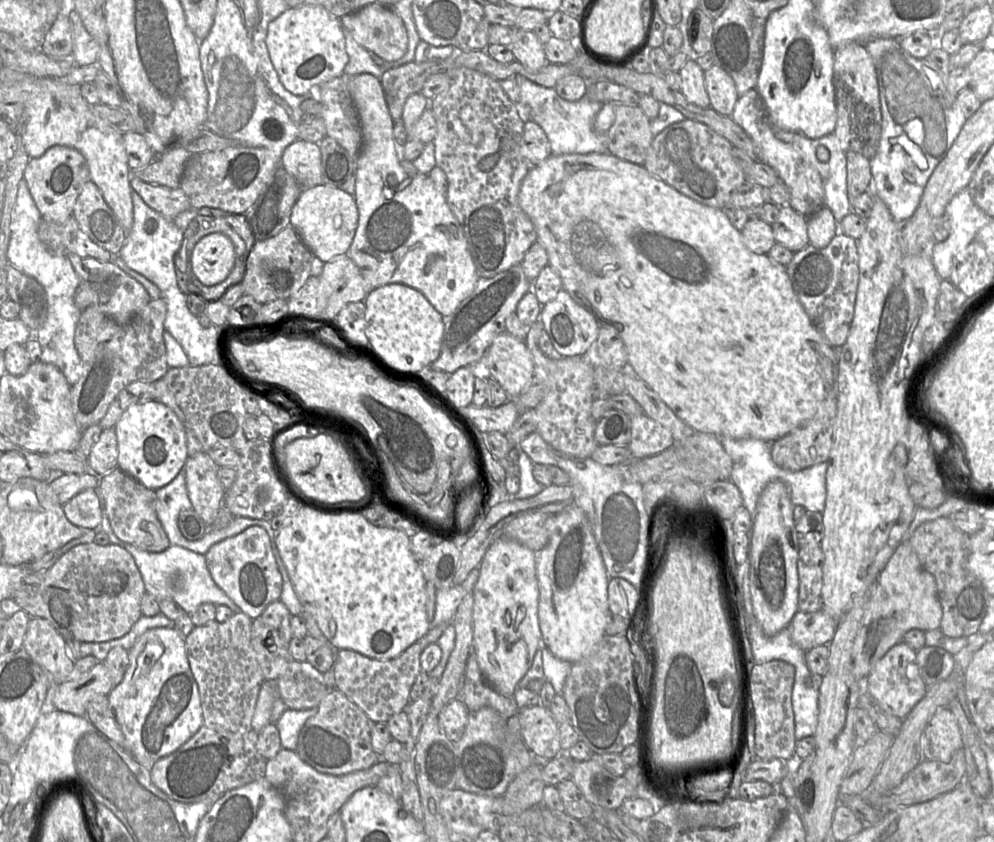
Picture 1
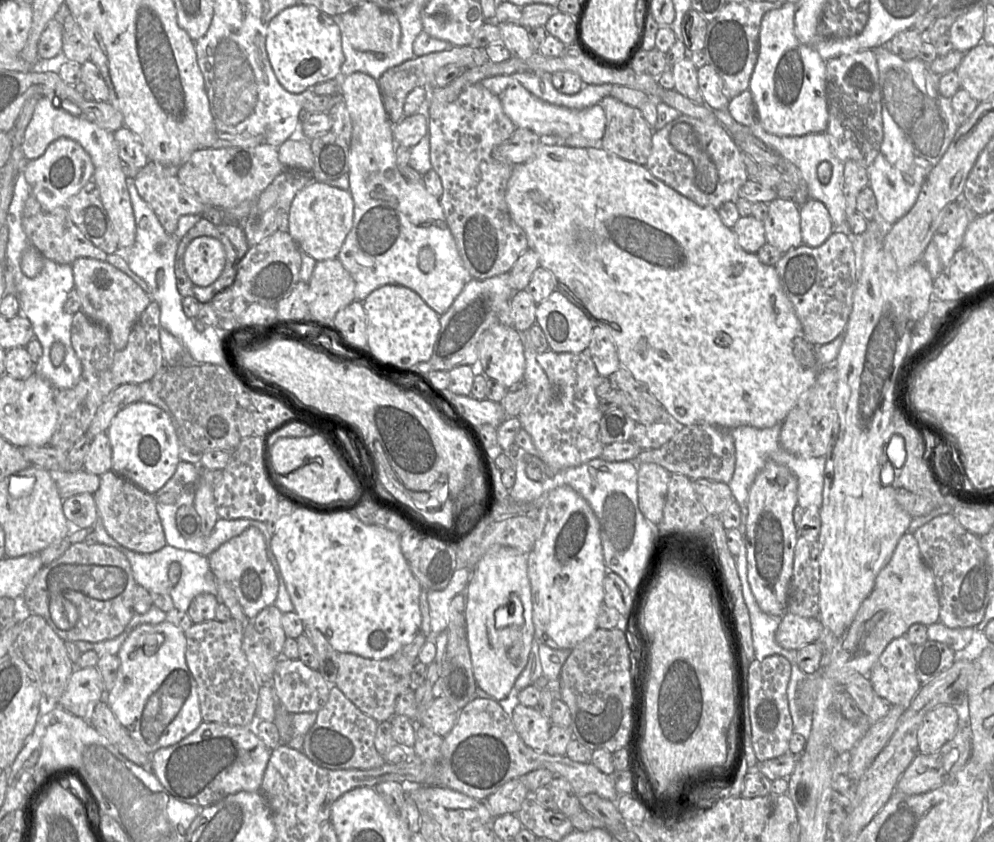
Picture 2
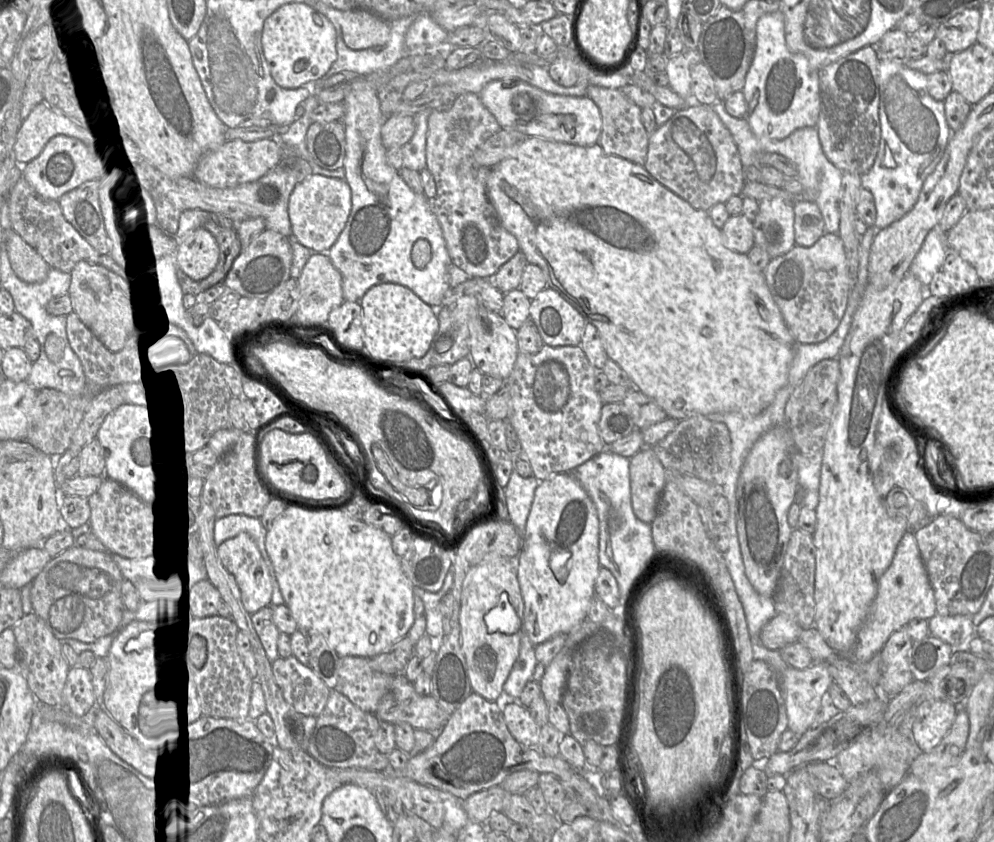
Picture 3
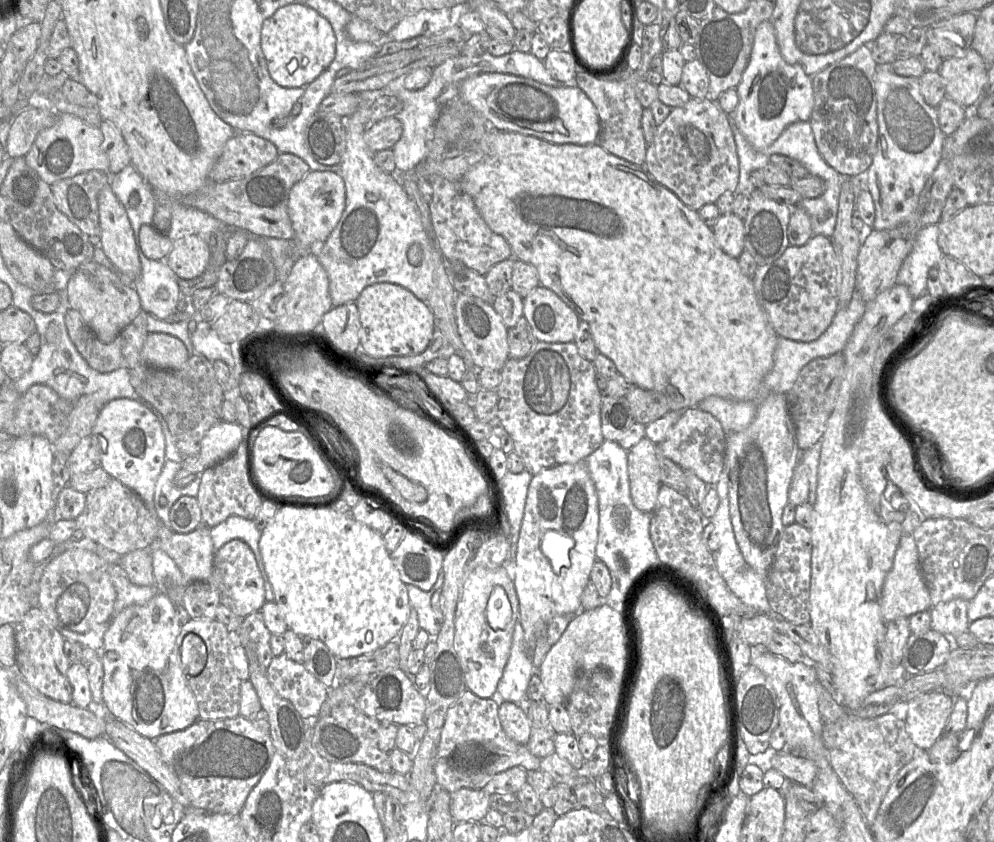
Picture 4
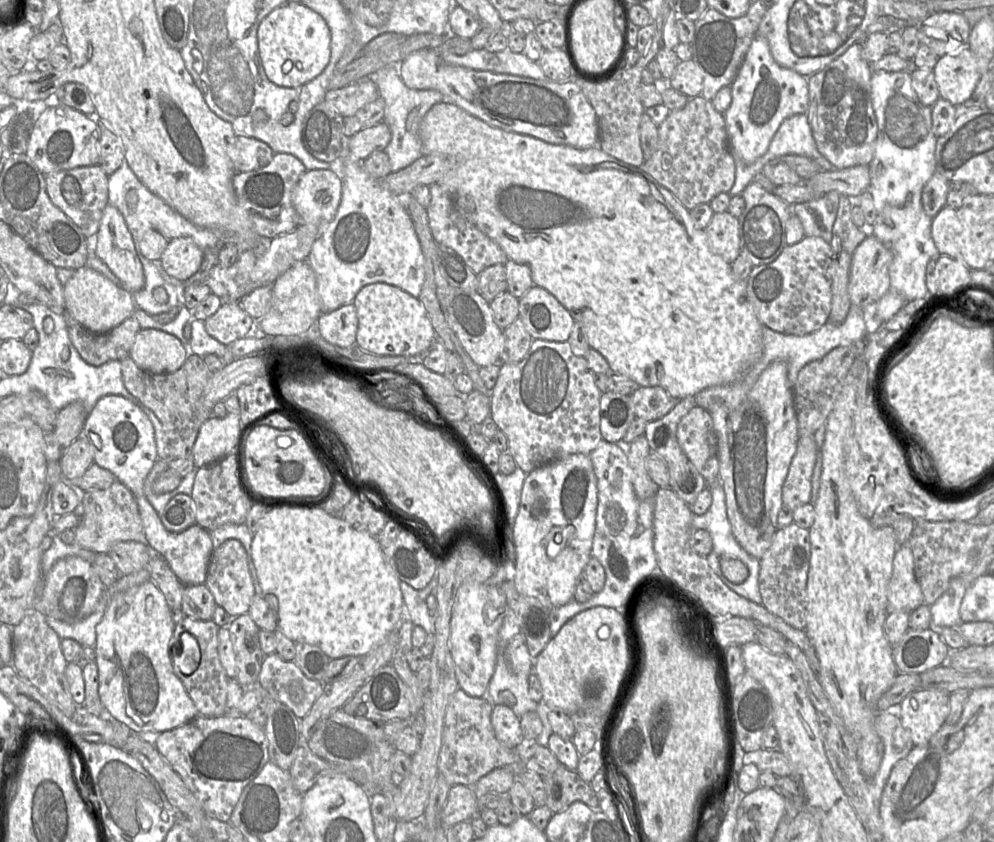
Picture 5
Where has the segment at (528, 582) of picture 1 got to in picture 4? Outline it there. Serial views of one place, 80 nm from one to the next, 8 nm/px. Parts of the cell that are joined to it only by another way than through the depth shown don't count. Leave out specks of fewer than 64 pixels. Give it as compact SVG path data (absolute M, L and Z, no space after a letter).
M504 567L474 569L463 586L456 607L454 645L467 688L476 696L488 699L497 692L519 616L518 597L507 570Z

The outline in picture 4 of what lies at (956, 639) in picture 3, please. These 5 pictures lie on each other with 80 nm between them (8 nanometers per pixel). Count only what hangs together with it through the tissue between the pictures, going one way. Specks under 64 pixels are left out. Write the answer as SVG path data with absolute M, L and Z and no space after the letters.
M956 598L944 603L939 603L930 609L931 629L943 634L947 638L947 640L953 645L953 649L960 648L955 646L954 635L969 631L970 621L968 619L967 609L968 601L960 598Z

